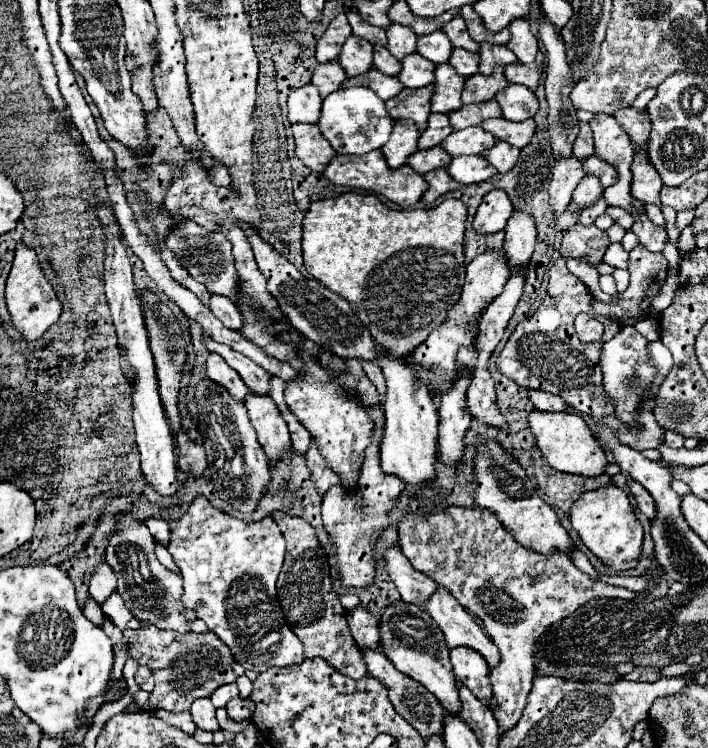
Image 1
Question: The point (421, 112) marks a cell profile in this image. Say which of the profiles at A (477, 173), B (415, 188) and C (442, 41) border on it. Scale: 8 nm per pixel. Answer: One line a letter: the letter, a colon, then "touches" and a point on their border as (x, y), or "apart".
A: apart
B: apart
C: apart

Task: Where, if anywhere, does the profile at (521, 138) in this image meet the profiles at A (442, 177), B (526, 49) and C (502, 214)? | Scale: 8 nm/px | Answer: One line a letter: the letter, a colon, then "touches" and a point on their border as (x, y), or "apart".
A: apart
B: apart
C: apart

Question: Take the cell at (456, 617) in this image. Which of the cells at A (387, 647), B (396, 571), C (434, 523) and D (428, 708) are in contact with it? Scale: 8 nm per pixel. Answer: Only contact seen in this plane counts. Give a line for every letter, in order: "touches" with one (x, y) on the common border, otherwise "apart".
A: touches (437, 626)
B: touches (429, 596)
C: touches (476, 620)
D: apart

